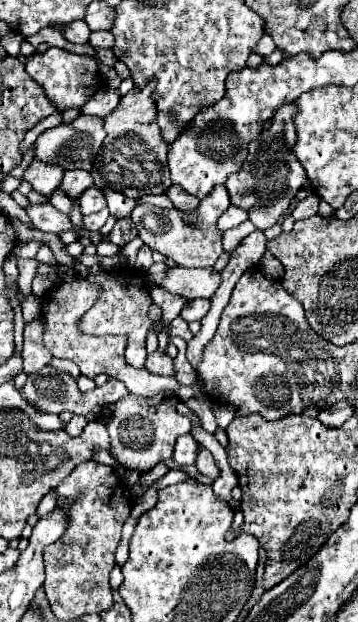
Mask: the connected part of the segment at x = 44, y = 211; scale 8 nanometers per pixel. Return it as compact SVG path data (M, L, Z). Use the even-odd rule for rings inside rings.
M49 202L47 204L29 204L27 214L31 216L33 226L41 232L61 234L71 228L71 220L65 214L61 214L59 210L55 210Z

